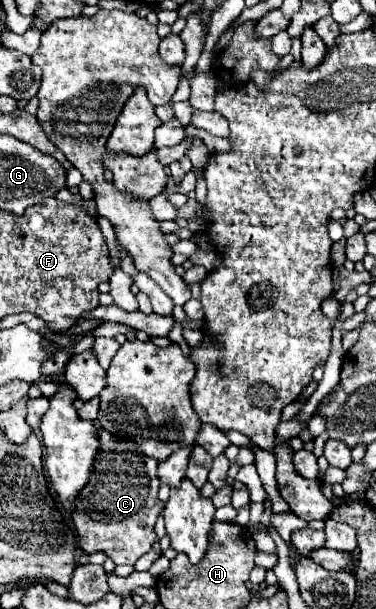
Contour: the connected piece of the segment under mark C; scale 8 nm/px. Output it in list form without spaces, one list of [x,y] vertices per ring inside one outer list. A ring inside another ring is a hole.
[[[98,428],[98,434],[100,434],[100,450],[96,454],[88,484],[76,496],[72,520],[76,524],[80,548],[84,552],[106,552],[114,560],[114,564],[134,564],[142,554],[150,552],[156,540],[154,524],[164,508],[164,504],[158,498],[158,484],[160,484],[156,476],[158,462],[154,458],[148,458],[134,440],[116,438],[114,434],[108,434],[108,430],[104,428]]]

